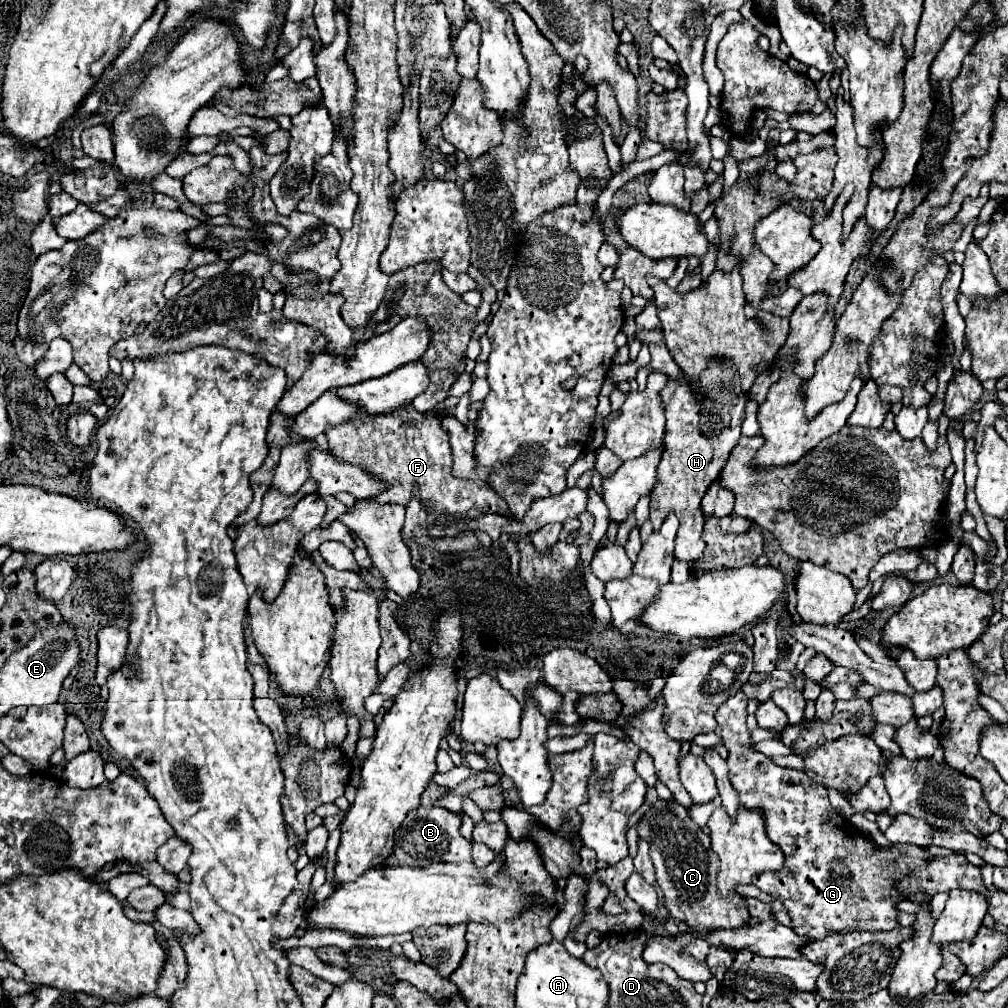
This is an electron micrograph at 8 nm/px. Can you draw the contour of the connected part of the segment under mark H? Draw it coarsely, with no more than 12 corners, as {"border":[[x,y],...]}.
{"border":[[729,362],[703,388],[663,390],[655,530],[681,522],[675,558],[703,558],[701,498],[741,436],[747,396]]}

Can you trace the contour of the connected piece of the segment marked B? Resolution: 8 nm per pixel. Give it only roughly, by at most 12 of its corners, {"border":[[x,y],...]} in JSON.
{"border":[[431,782],[421,808],[395,832],[399,864],[471,862],[463,814],[437,806],[449,788]]}

